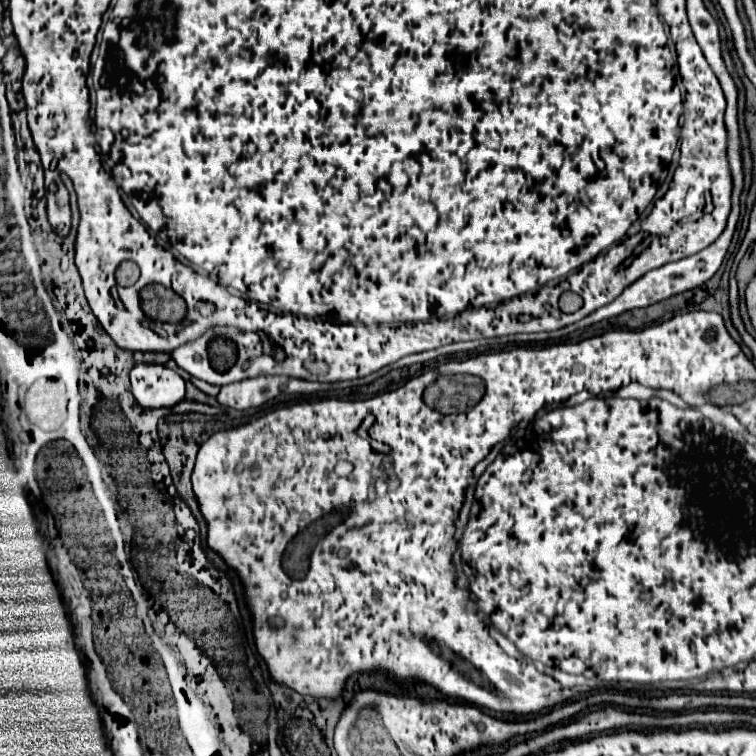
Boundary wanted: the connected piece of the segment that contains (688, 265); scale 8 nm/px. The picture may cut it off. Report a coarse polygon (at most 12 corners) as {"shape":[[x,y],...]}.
{"shape":[[739,208],[705,250],[645,274],[555,336],[705,284],[731,244]]}

